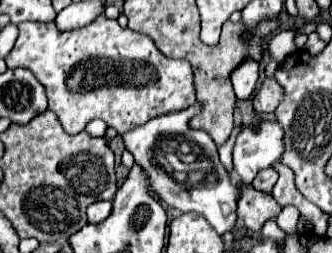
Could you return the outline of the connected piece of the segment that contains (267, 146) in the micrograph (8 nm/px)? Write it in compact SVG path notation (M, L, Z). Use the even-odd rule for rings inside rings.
M264 120L260 124L260 130L242 128L232 152L234 172L240 182L248 186L262 168L270 168L274 162L278 162L282 152L284 142L278 122Z

